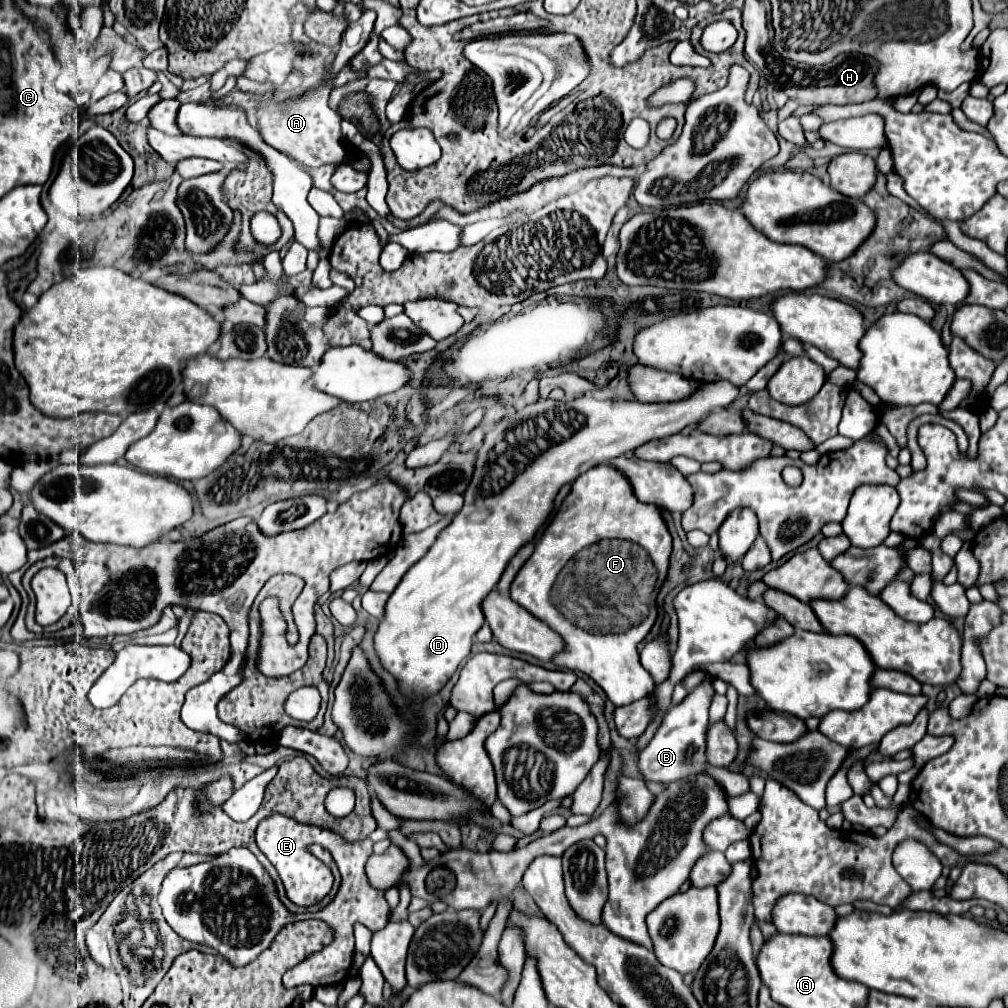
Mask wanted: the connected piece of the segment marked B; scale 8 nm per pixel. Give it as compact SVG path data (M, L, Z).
M707 677L679 705L671 705L651 743L641 751L639 769L645 781L671 783L689 775L705 773L705 737L709 725L709 705L715 695L713 677Z

